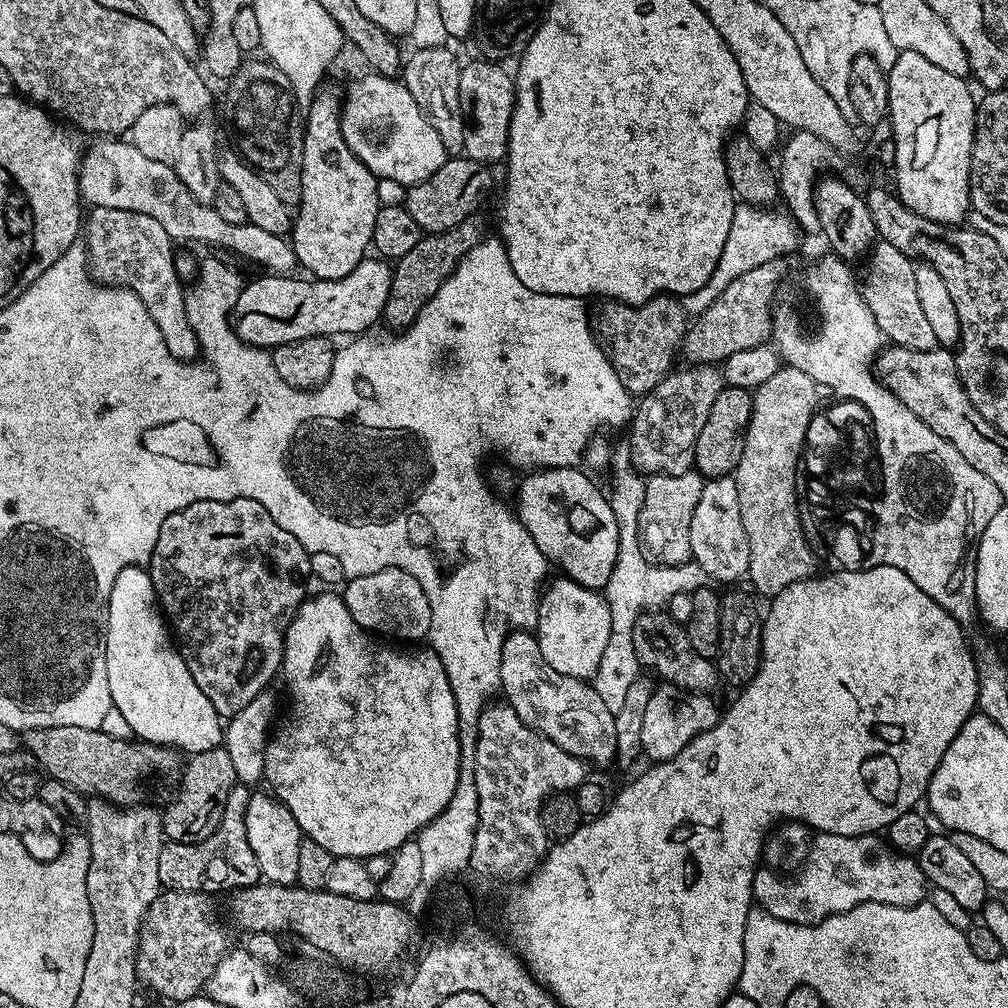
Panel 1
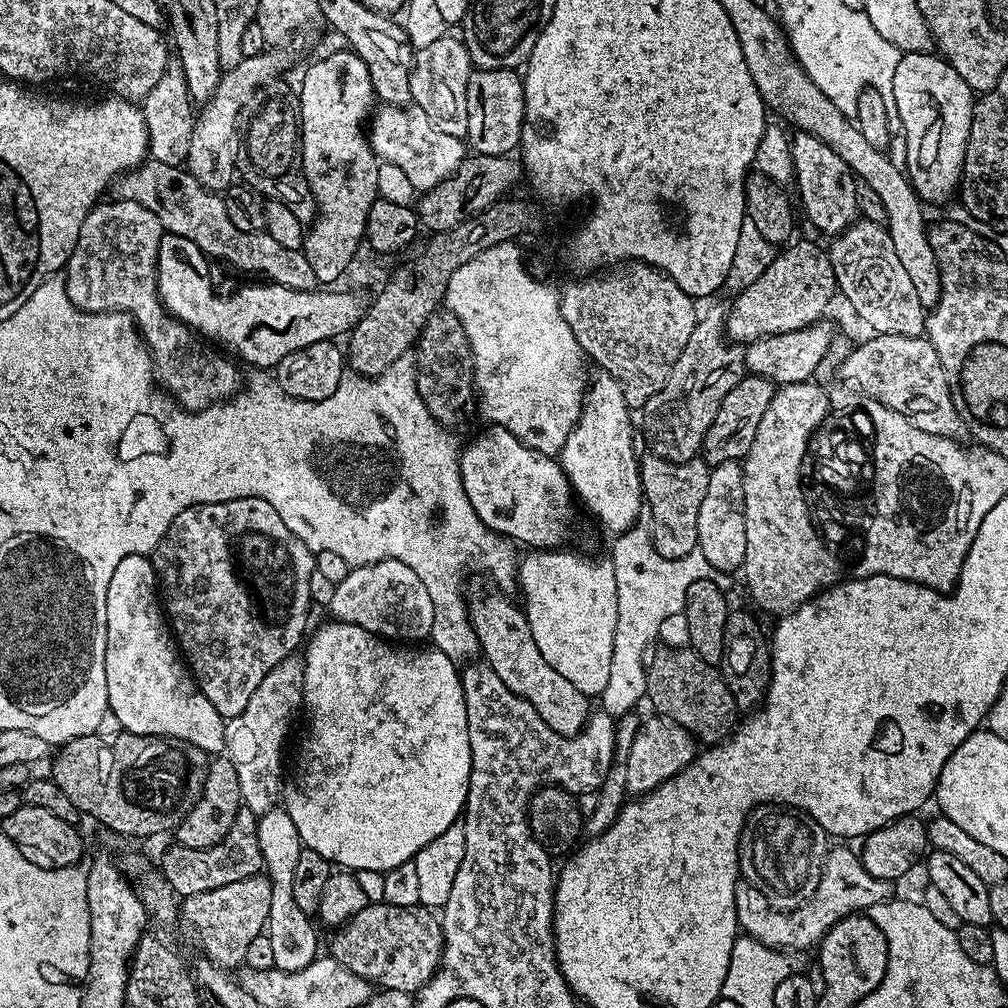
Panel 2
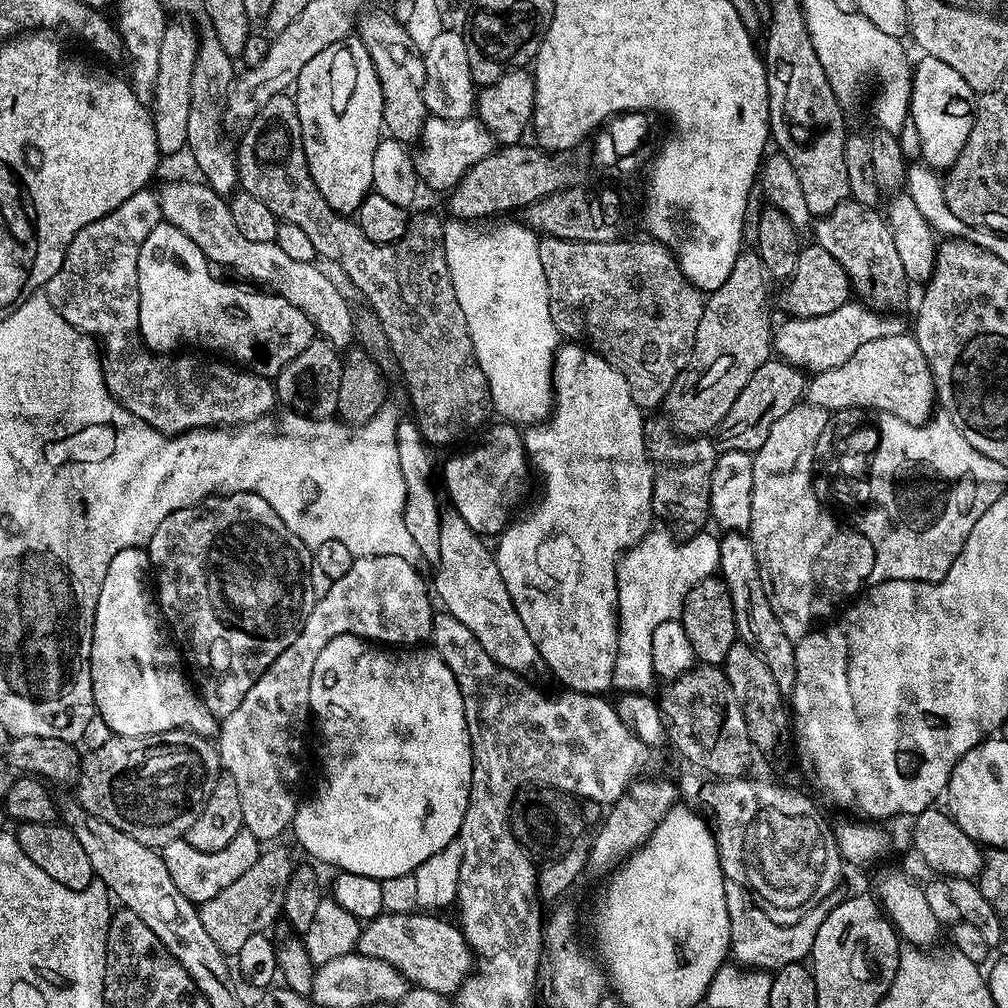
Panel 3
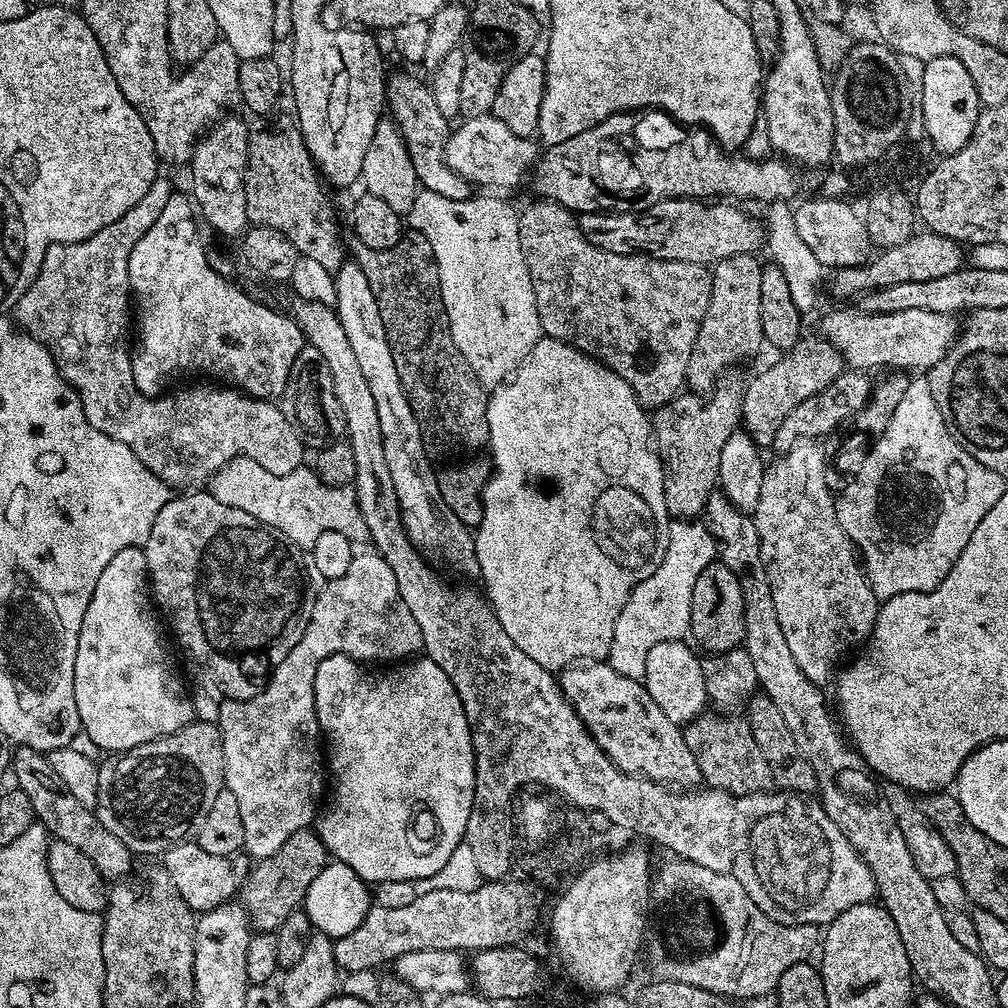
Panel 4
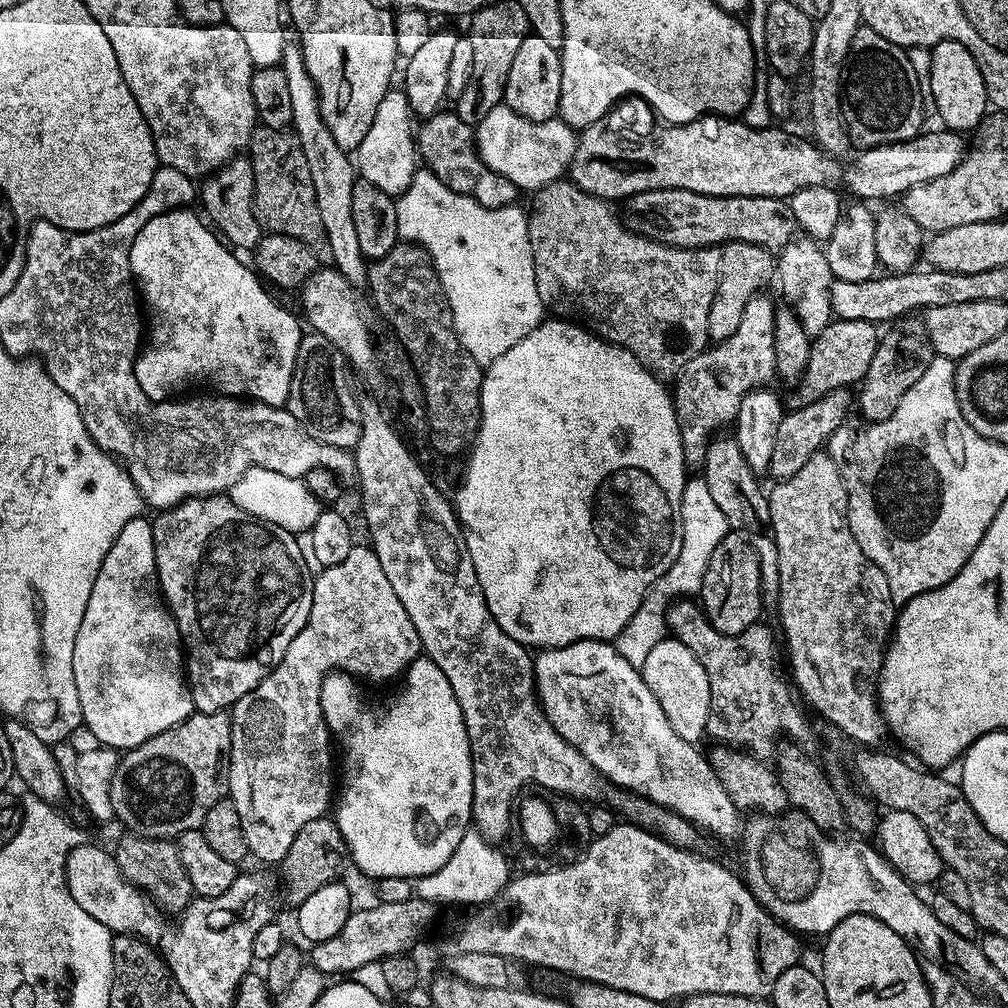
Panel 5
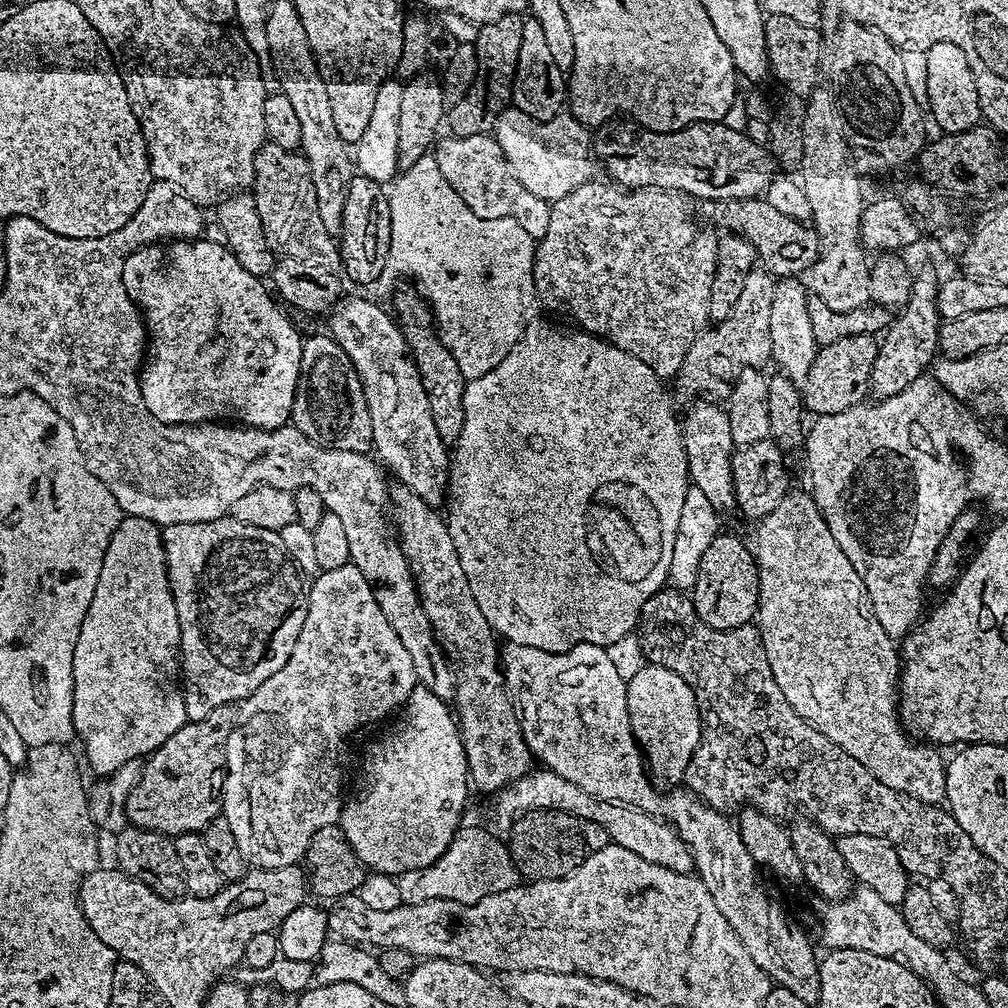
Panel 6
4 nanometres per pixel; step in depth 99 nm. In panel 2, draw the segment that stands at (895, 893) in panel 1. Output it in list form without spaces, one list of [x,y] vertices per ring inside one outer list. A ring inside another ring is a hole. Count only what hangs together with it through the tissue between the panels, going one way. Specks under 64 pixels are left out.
[[[833,847],[829,851],[818,890],[799,908],[781,910],[760,888],[743,878],[732,889],[732,904],[736,907],[736,923],[747,935],[761,940],[767,948],[793,950],[815,949],[824,935],[844,916],[863,913],[878,902],[893,899],[893,881],[879,880],[863,866],[861,857],[848,848]]]

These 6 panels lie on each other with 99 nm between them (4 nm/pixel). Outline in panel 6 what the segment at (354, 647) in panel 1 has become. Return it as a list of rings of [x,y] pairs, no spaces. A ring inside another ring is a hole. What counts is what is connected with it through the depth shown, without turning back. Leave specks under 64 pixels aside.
[[[418,686],[412,691],[407,705],[403,709],[402,723],[397,727],[396,734],[386,734],[386,738],[382,742],[378,742],[378,746],[370,754],[370,758],[364,761],[362,776],[355,785],[357,786],[356,793],[354,793],[353,796],[351,793],[351,795],[345,799],[340,809],[340,819],[338,821],[340,829],[346,834],[349,844],[355,849],[360,860],[373,872],[401,874],[400,872],[408,872],[411,868],[416,868],[415,870],[427,868],[429,864],[436,863],[436,859],[439,858],[439,856],[444,855],[444,851],[450,846],[454,834],[462,827],[462,821],[466,816],[466,805],[469,800],[468,763],[466,762],[464,743],[460,737],[460,726],[457,717],[450,707],[449,701],[447,704],[447,702],[443,700],[444,698],[441,693],[433,691],[432,688],[428,686]]]

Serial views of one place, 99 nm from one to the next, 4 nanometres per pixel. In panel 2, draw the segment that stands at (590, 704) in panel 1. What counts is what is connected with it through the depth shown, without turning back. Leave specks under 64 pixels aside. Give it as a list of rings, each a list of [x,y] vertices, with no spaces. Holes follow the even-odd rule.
[[[484,588],[469,591],[466,596],[468,605],[468,618],[472,622],[472,629],[476,632],[476,642],[479,651],[484,651],[483,659],[514,690],[514,694],[524,696],[534,710],[554,730],[563,736],[574,736],[581,732],[590,719],[589,697],[577,690],[574,685],[538,651],[534,642],[534,634],[530,634],[528,617],[524,615],[521,605],[512,600],[507,600],[505,593],[500,590],[487,592]]]

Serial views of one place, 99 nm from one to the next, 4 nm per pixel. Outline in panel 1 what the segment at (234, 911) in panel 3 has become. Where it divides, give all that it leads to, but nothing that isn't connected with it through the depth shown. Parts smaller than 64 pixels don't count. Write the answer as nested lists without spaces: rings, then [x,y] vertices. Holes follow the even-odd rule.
[[[161,891],[155,902],[150,906],[148,917],[140,927],[140,945],[136,951],[136,975],[139,983],[148,988],[153,988],[164,1000],[175,1002],[188,1000],[191,996],[201,995],[210,974],[218,970],[218,962],[230,950],[228,932],[216,913],[216,904],[207,892],[174,892]]]

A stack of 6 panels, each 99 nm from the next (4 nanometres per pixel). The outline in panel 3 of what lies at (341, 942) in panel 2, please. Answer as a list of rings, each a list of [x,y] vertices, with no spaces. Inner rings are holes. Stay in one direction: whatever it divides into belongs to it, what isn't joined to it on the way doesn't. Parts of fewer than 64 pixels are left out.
[[[424,910],[376,916],[361,927],[355,951],[370,958],[384,959],[399,969],[415,987],[455,994],[474,971],[474,953],[459,927],[440,916]]]

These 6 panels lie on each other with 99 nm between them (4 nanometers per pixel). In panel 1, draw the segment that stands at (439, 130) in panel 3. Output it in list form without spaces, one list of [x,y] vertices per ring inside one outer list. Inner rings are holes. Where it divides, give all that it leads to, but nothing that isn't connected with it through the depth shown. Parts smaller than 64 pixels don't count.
[[[367,74],[368,76],[360,76],[352,85],[348,88],[348,100],[343,101],[342,111],[340,114],[340,129],[342,130],[342,138],[346,142],[346,146],[350,146],[350,150],[355,154],[363,164],[367,166],[369,170],[377,178],[383,178],[386,180],[393,180],[399,184],[405,186],[411,186],[416,183],[423,182],[424,179],[430,178],[440,166],[442,166],[446,159],[446,153],[442,146],[442,138],[438,138],[438,130],[434,130],[434,126],[428,120],[425,109],[422,107],[421,101],[416,100],[410,94],[410,90],[399,79],[391,76],[381,76],[379,74]]]

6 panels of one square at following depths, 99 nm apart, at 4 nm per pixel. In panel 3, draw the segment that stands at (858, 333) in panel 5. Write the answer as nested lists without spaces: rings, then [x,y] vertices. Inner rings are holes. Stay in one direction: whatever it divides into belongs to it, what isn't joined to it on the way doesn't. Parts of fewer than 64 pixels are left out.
[[[770,358],[758,370],[754,370],[750,382],[742,386],[742,394],[734,398],[734,406],[730,406],[730,414],[720,423],[718,444],[724,450],[738,450],[753,454],[766,442],[770,428],[782,414],[786,414],[794,405],[801,403],[806,392],[806,376],[801,369],[779,358]]]

